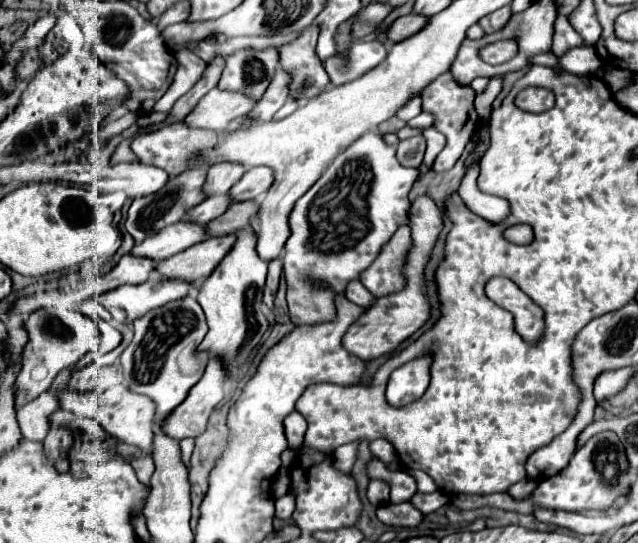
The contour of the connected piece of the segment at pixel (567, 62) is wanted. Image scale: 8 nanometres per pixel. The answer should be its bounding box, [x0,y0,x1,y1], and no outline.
[559,46,603,74]

